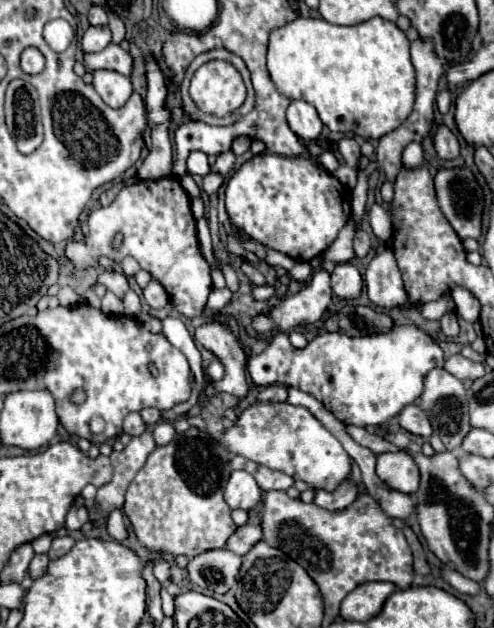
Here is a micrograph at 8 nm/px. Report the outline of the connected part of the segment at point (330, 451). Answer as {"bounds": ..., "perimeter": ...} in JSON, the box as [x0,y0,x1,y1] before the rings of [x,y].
{"bounds":[222,402,352,490],"perimeter":[[[286,402],[254,404],[246,408],[236,424],[224,432],[222,444],[248,460],[254,460],[272,470],[282,470],[296,480],[304,480],[310,488],[336,490],[340,482],[352,474],[352,462],[342,444],[302,406]]]}

